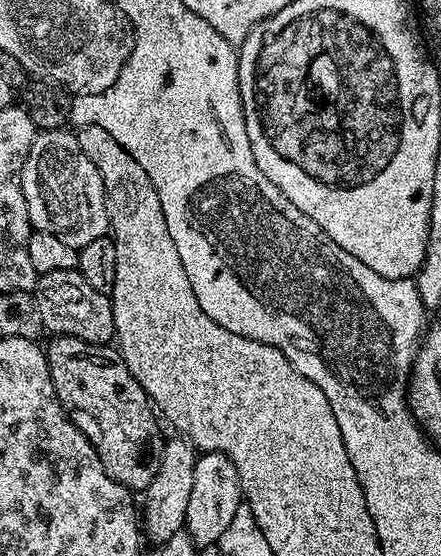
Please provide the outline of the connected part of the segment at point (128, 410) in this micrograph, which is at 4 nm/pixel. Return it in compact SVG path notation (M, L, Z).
M55 335L50 340L51 342L46 342L45 345L49 375L53 379L59 402L67 410L71 422L89 439L101 459L101 467L105 467L105 471L114 481L132 491L146 491L149 483L153 483L153 475L157 475L165 440L164 434L159 434L160 422L150 397L141 387L141 383L133 379L129 367L125 367L118 348L85 343L76 337Z

